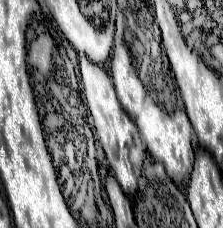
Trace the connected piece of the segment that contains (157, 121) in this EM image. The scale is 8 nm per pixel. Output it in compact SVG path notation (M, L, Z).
M122 35L114 37L110 75L116 85L118 101L124 107L124 111L130 115L130 119L136 123L136 127L142 135L142 141L148 147L148 153L166 167L166 173L170 173L170 179L176 185L186 183L190 177L190 171L192 171L192 161L194 161L190 119L186 117L186 113L178 113L178 117L170 117L170 113L162 113L162 109L158 109L158 105L154 105L154 101L150 101L150 97L146 97L146 89L142 89L142 81L138 81L138 75L134 73L134 65L130 65L130 49L126 49Z

